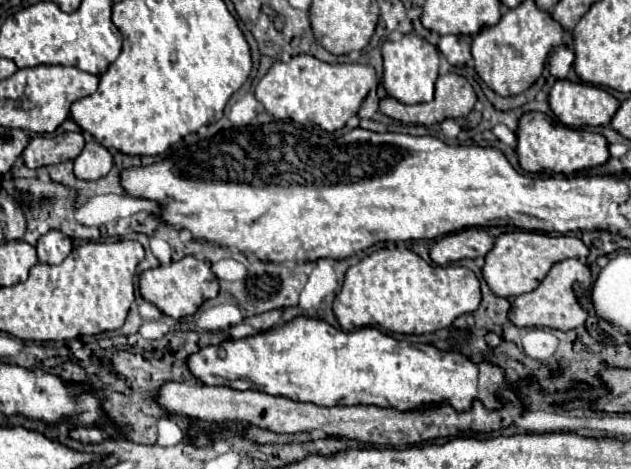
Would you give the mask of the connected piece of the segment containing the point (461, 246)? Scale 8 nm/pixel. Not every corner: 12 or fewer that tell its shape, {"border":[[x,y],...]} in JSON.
{"border":[[463,229],[435,241],[431,259],[447,265],[485,257],[493,237]]}

